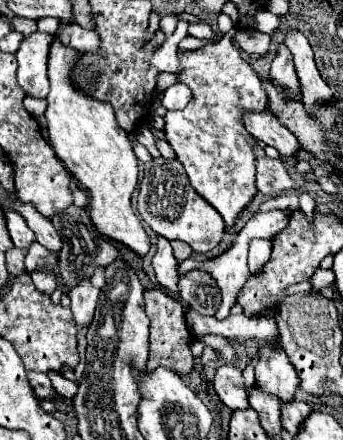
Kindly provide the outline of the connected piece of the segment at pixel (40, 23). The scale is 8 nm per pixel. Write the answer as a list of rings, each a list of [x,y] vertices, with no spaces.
[[[54,17],[40,18],[37,21],[38,30],[40,30],[41,32],[46,32],[53,36],[56,34],[59,25],[60,21]]]

